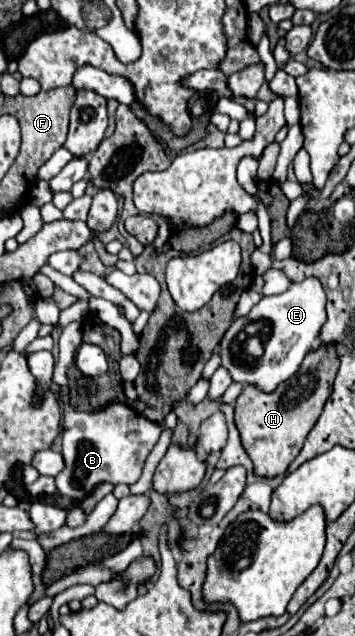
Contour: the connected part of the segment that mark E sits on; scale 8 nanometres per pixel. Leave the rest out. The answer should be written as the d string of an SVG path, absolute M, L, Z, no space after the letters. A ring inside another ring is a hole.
M305 278L303 282L291 282L291 286L283 292L283 294L275 294L275 296L263 296L247 316L237 318L231 328L225 332L223 340L221 340L221 356L223 362L221 366L225 366L233 380L241 382L241 384L255 384L259 386L263 392L273 392L277 388L277 384L281 384L283 380L287 380L289 376L293 376L299 368L299 364L303 362L303 356L313 348L313 342L321 330L321 326L325 324L325 290L321 286L321 282L317 278ZM251 322L267 322L271 332L267 336L267 340L263 342L263 356L255 358L253 364L245 364L239 362L231 350L233 338Z

